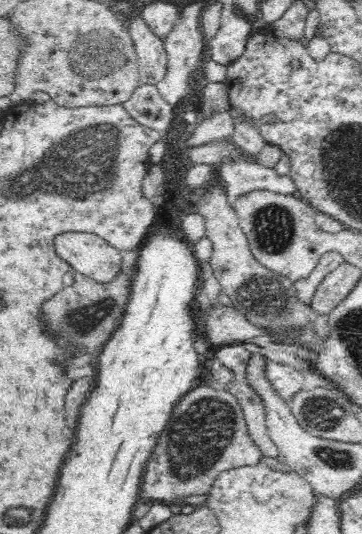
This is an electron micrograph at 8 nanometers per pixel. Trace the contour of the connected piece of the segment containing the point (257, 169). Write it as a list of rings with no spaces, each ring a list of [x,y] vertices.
[[[255,160],[221,161],[216,166],[216,172],[230,202],[251,190],[292,196],[297,191],[291,176],[281,176],[275,168],[267,168]]]

